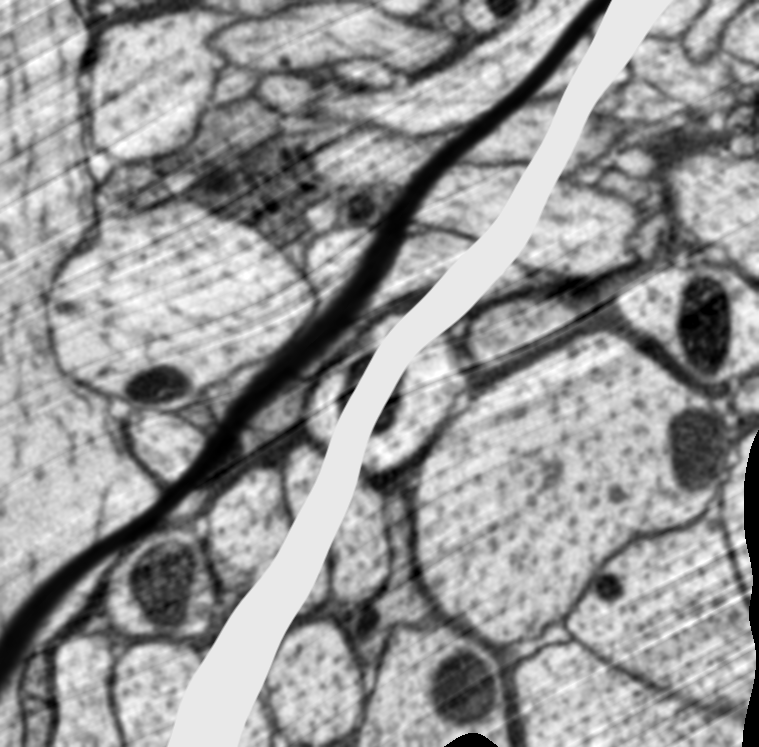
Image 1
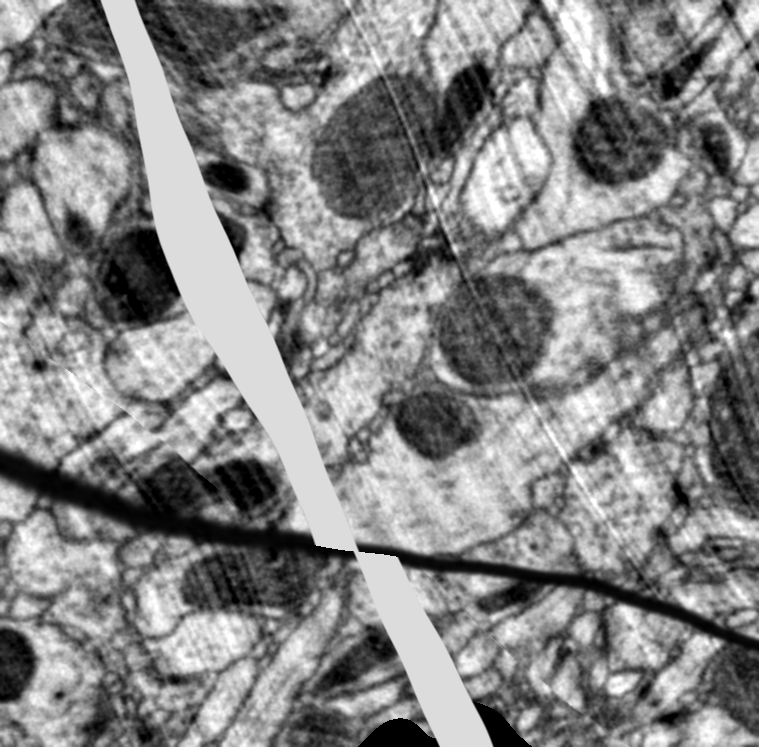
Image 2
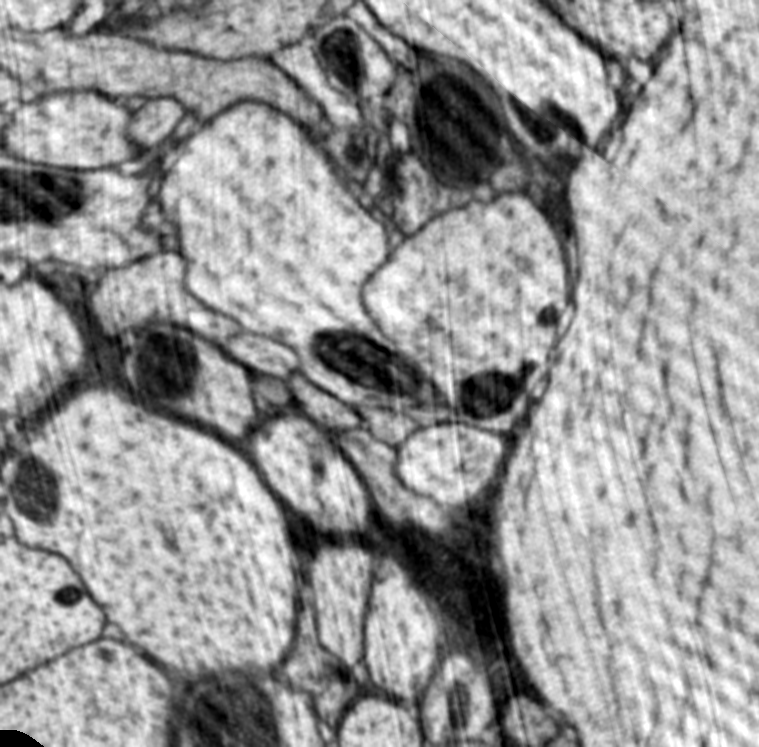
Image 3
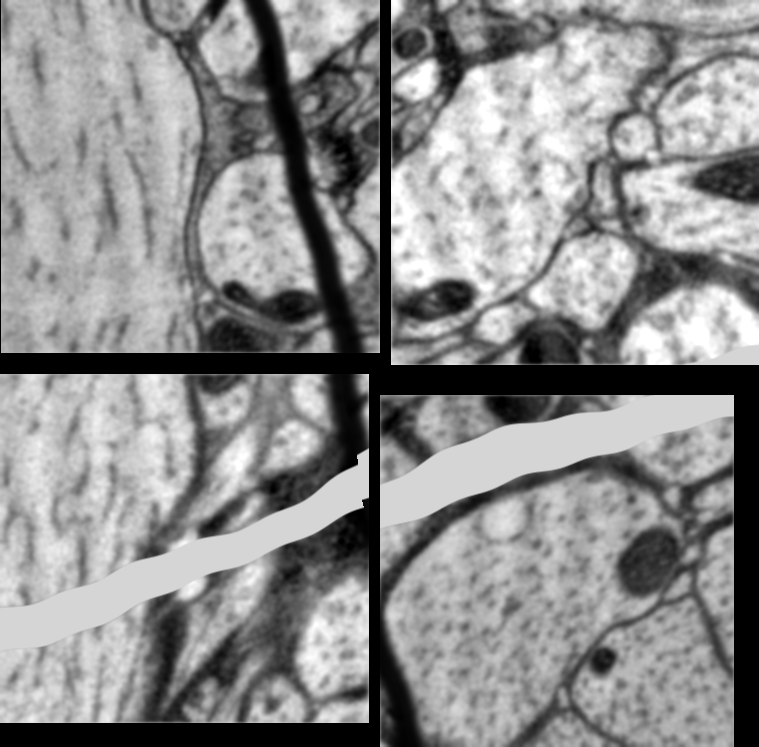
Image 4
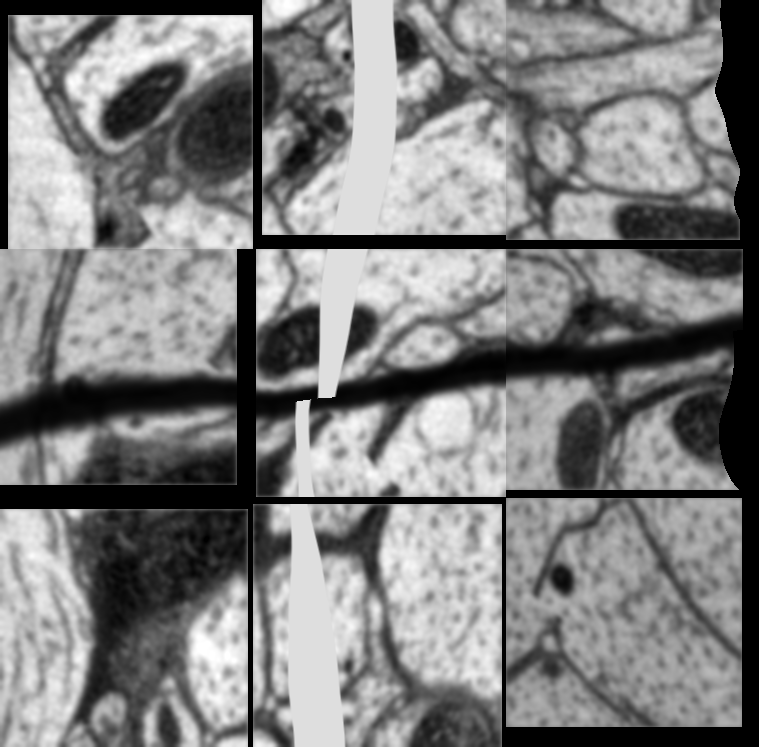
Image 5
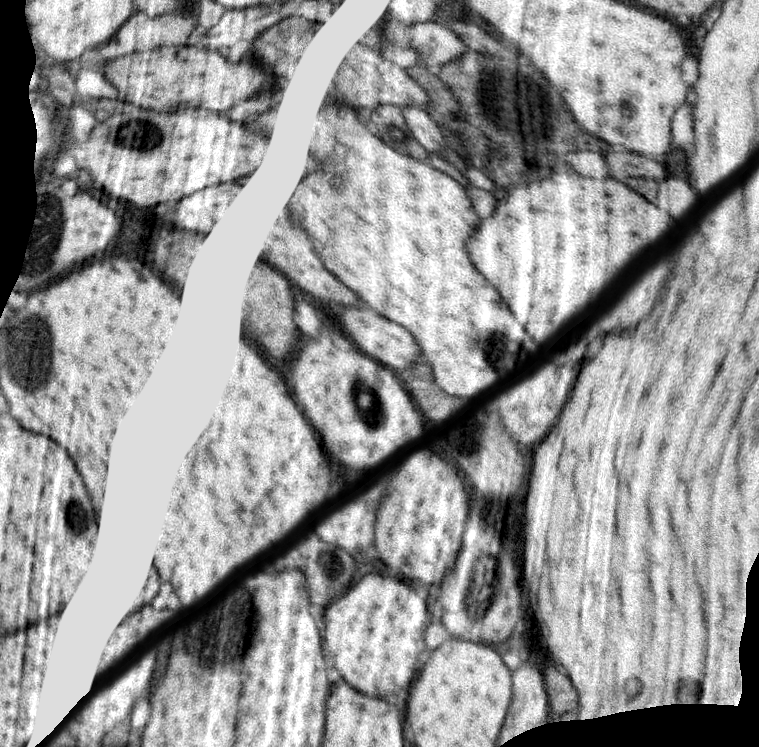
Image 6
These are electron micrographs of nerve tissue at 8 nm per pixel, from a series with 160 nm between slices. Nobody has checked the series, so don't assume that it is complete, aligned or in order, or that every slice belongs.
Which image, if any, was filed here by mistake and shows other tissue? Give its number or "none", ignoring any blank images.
2

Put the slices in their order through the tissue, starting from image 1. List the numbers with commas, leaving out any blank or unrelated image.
1, 6, 3, 5, 4

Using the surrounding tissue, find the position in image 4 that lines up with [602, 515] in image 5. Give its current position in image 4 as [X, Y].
[670, 598]

